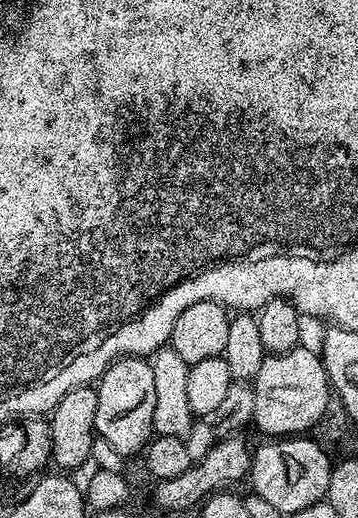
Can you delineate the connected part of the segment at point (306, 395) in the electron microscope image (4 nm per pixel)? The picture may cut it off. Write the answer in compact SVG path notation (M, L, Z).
M305 345L282 355L266 354L251 386L255 397L252 426L258 427L265 437L297 437L312 432L331 402L329 378L320 354L316 350L308 351Z

